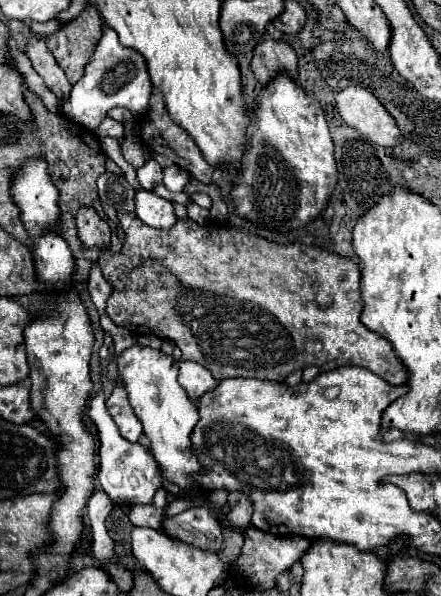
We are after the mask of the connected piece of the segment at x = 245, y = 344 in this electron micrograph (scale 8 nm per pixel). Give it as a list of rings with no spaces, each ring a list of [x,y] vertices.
[[[118,214],[118,220],[126,232],[126,244],[122,248],[120,254],[114,254],[110,258],[108,264],[100,266],[104,278],[112,284],[112,294],[108,298],[108,306],[106,312],[112,318],[112,322],[116,326],[122,326],[126,330],[130,330],[134,336],[140,334],[156,334],[158,338],[164,340],[172,340],[180,350],[182,350],[182,358],[186,360],[194,360],[200,366],[208,368],[212,372],[212,376],[216,380],[226,380],[226,378],[258,378],[258,380],[270,380],[270,382],[284,382],[288,378],[288,374],[292,374],[294,370],[304,370],[310,366],[318,366],[322,372],[330,372],[334,368],[340,366],[362,366],[372,370],[374,374],[378,374],[380,378],[384,378],[390,384],[406,384],[410,374],[406,370],[406,366],[402,364],[400,358],[396,358],[394,348],[390,346],[390,342],[382,336],[378,336],[376,332],[368,330],[362,322],[360,322],[360,312],[362,312],[362,296],[360,296],[360,270],[356,266],[356,262],[352,262],[350,258],[338,256],[334,252],[328,252],[324,248],[316,248],[316,246],[308,246],[301,243],[292,243],[288,246],[280,246],[274,242],[268,242],[260,236],[252,236],[244,230],[232,230],[228,226],[200,226],[192,220],[178,220],[178,224],[172,230],[154,230],[150,226],[146,226],[144,222],[138,220],[136,214]]]

